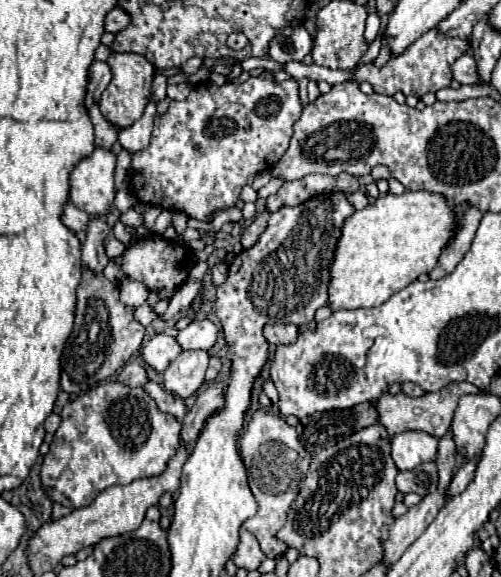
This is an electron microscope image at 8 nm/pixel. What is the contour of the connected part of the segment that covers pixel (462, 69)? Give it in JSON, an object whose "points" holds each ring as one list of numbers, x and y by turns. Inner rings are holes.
{"points":[[463,53,453,65,453,79,461,85,475,85,475,59,469,53]]}

